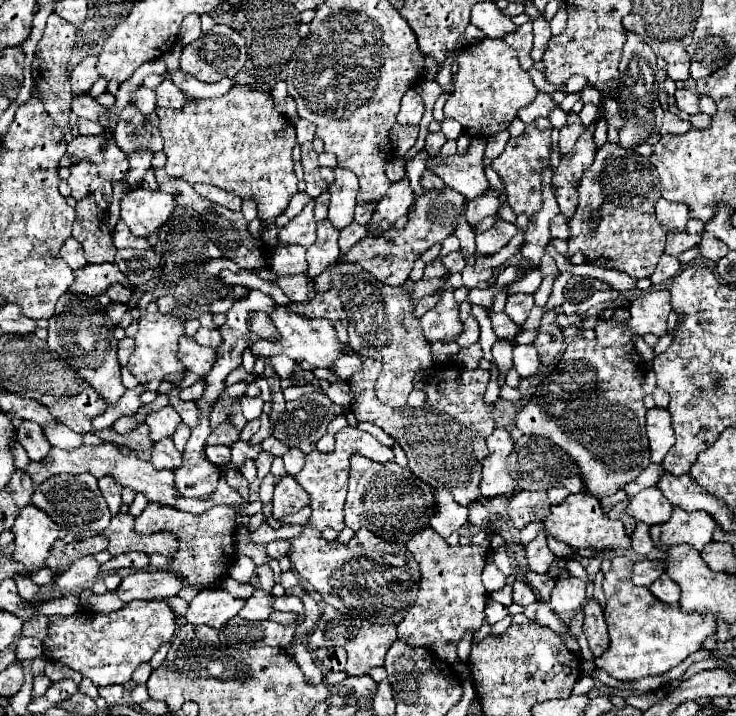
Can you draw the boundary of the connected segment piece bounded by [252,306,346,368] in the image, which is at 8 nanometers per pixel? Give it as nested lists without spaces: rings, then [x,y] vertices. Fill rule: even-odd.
[[[278,306],[272,314],[270,314],[274,326],[280,332],[280,340],[276,342],[256,342],[252,344],[252,354],[256,356],[274,356],[274,354],[286,354],[290,356],[294,362],[298,364],[308,364],[308,366],[316,366],[316,368],[332,368],[332,364],[344,356],[344,348],[346,344],[342,344],[336,336],[336,328],[330,320],[308,320],[284,306]]]

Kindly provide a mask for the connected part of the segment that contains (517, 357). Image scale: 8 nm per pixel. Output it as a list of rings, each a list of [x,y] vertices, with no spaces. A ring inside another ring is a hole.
[[[532,344],[528,346],[514,346],[514,368],[522,378],[530,378],[536,374],[540,362],[538,362],[538,352],[534,350]]]

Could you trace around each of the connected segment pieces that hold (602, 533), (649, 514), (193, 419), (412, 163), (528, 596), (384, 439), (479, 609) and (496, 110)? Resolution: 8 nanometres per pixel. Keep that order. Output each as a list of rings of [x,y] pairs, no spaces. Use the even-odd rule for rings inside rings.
[[[570,494],[562,504],[552,506],[548,518],[544,520],[546,534],[554,536],[560,542],[570,544],[572,548],[630,548],[630,538],[624,532],[620,520],[610,520],[600,510],[600,502],[590,494]]]
[[[652,486],[632,496],[626,506],[626,512],[636,520],[652,526],[652,524],[662,524],[670,518],[672,504],[666,502],[664,494],[656,486]]]
[[[172,388],[168,392],[168,396],[170,396],[170,404],[176,408],[176,412],[182,418],[182,422],[186,426],[190,426],[190,428],[198,426],[198,422],[200,422],[200,408],[198,408],[198,404],[196,402],[184,402],[184,400],[180,400],[176,388]]]
[[[420,150],[414,158],[404,160],[404,164],[406,164],[406,176],[410,180],[410,188],[414,190],[414,200],[424,196],[424,192],[426,192],[424,186],[422,186],[422,172],[426,170],[428,158],[430,158],[430,154],[426,150]]]
[[[516,580],[516,582],[512,584],[512,588],[514,588],[514,604],[528,606],[528,604],[534,604],[534,602],[536,602],[536,596],[534,596],[532,588],[530,588],[526,582]]]
[[[360,422],[358,428],[364,430],[364,432],[368,432],[368,434],[372,434],[374,438],[378,438],[378,440],[380,440],[382,444],[386,444],[386,446],[392,446],[392,444],[394,444],[394,438],[392,438],[392,436],[388,436],[382,428],[378,428],[378,426],[370,424],[370,422]]]
[[[424,528],[414,534],[406,548],[420,564],[420,592],[416,604],[398,624],[398,638],[408,646],[428,646],[434,654],[446,662],[456,662],[456,646],[466,632],[474,632],[484,622],[484,606],[488,602],[488,590],[484,588],[480,574],[486,566],[486,546],[450,546],[434,528]]]
[[[484,38],[478,44],[466,46],[458,54],[456,88],[444,104],[444,116],[462,124],[468,136],[494,136],[510,126],[518,108],[530,104],[538,90],[526,70],[518,64],[514,50],[496,38]]]

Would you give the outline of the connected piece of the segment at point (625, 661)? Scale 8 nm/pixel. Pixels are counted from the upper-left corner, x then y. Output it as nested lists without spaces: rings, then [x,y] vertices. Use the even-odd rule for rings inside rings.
[[[618,556],[612,558],[612,568],[604,576],[606,608],[604,620],[608,624],[610,648],[596,658],[596,666],[622,682],[634,682],[646,676],[662,676],[670,668],[678,666],[686,656],[700,650],[702,640],[716,632],[714,618],[706,618],[698,612],[682,612],[680,606],[668,606],[658,602],[648,588],[632,584],[634,562]]]

